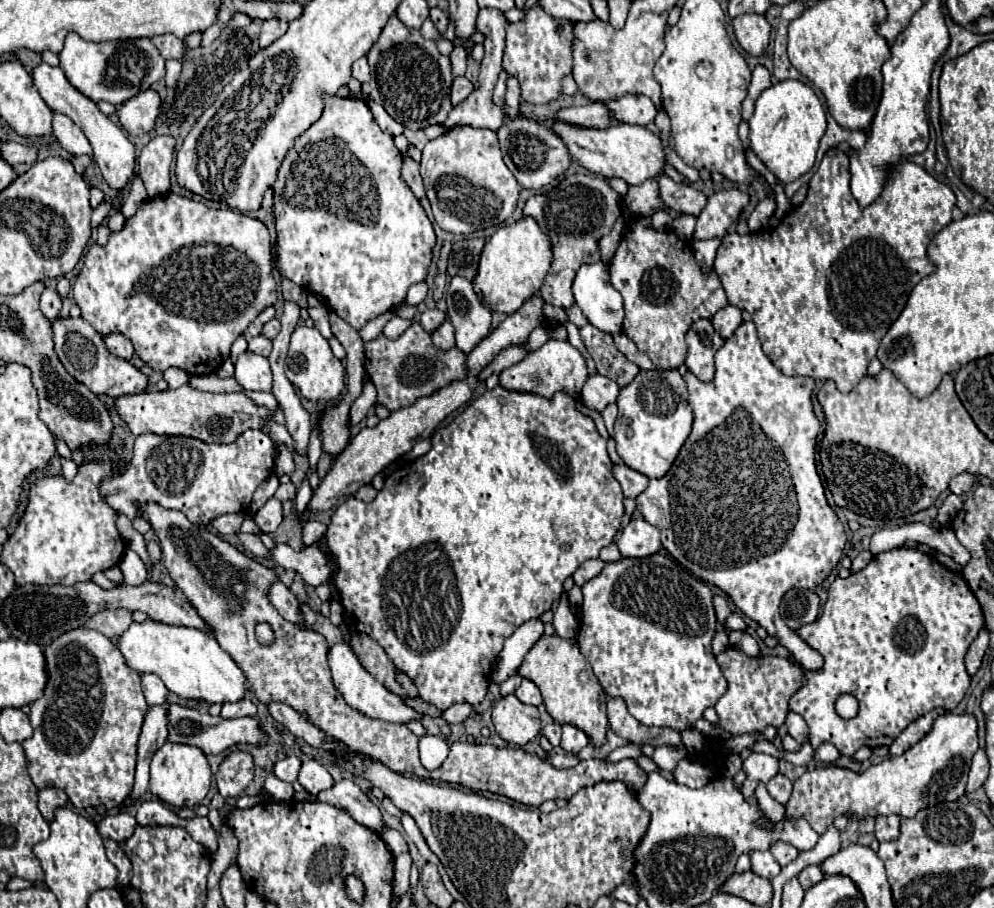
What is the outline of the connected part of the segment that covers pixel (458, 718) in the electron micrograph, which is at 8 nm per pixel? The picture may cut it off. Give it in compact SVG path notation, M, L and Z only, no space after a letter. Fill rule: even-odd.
M453 704L451 708L447 708L445 712L443 712L443 720L447 720L449 724L457 724L457 722L463 722L469 714L471 714L471 706L467 706L467 704Z

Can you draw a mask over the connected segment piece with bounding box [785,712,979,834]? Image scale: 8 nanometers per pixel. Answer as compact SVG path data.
M941 714L931 732L913 748L881 764L871 764L865 772L853 772L837 764L805 770L805 774L793 782L785 816L805 818L819 834L823 834L837 816L863 820L897 814L901 818L913 818L923 808L959 800L965 794L971 758L977 748L977 720L971 714Z

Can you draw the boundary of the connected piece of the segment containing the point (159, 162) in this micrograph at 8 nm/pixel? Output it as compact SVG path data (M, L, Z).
M155 138L143 146L139 156L139 176L147 188L149 198L161 196L169 190L169 168L173 156L173 138Z

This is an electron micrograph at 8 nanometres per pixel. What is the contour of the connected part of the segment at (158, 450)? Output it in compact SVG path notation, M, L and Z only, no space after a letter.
M245 430L231 444L207 444L185 436L141 434L125 474L99 482L103 502L131 520L145 502L181 510L193 524L209 524L221 514L245 512L255 488L267 480L275 464L275 442L263 430Z

